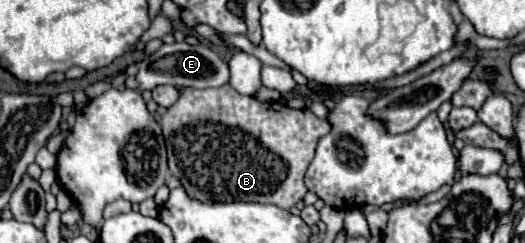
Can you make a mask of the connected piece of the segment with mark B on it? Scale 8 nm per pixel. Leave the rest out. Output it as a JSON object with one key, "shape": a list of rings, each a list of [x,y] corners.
{"shape":[[[231,84],[221,88],[183,88],[179,100],[161,120],[169,170],[177,176],[189,196],[201,202],[261,202],[289,210],[307,192],[303,176],[315,156],[319,138],[331,132],[327,120],[319,120],[311,110],[293,110],[279,102],[259,102],[239,94]]]}

